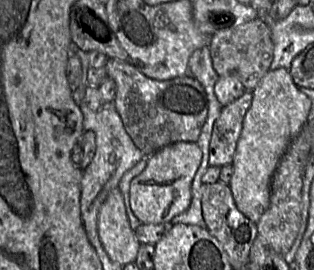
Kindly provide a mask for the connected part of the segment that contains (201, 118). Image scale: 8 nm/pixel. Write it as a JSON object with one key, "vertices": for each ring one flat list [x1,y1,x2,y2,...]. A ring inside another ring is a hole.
{"vertices":[[108,58,105,69,107,77,114,80,116,85,113,105,120,115,126,132,144,157,177,142,196,142,198,140,208,115,208,98,199,81,187,75,164,81,154,80,145,76,128,61,112,58]]}

